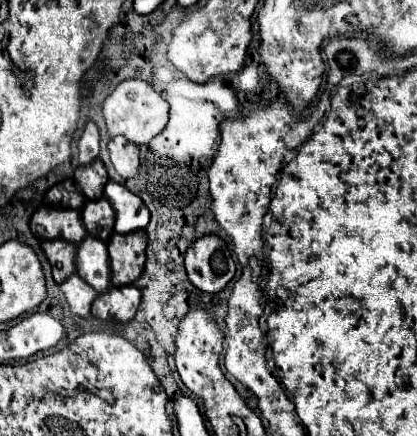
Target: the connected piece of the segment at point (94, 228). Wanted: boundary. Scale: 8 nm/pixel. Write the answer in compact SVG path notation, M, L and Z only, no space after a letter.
M105 197L97 201L87 201L81 209L81 219L89 235L107 241L113 233L113 207Z

